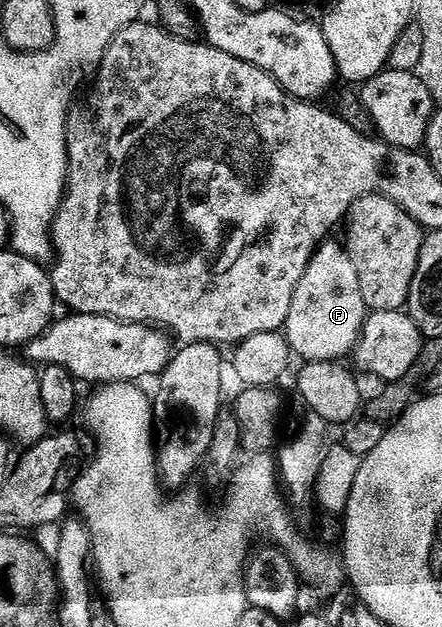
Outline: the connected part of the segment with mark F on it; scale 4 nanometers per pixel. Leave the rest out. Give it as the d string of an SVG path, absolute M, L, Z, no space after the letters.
M324 241L311 257L309 268L297 286L285 327L287 343L307 364L343 360L350 350L352 353L358 347L369 317L357 268L344 247L331 241Z

